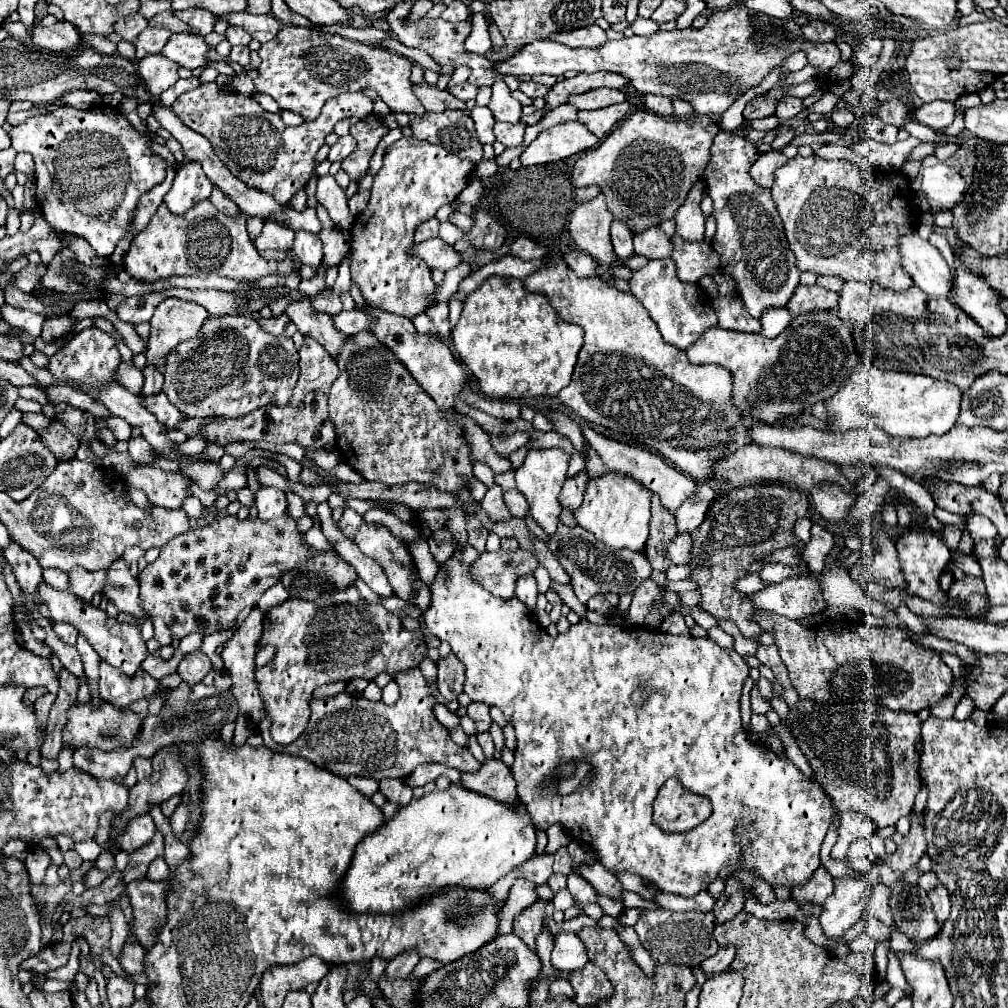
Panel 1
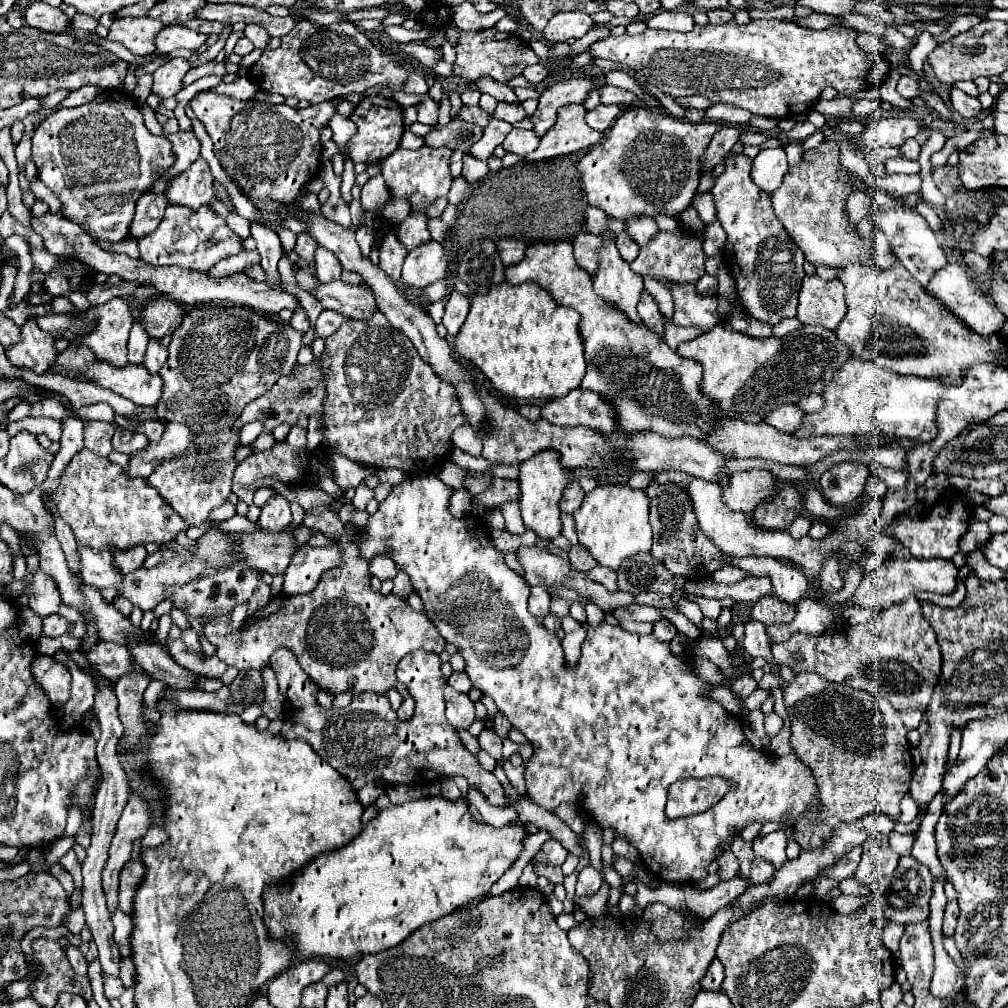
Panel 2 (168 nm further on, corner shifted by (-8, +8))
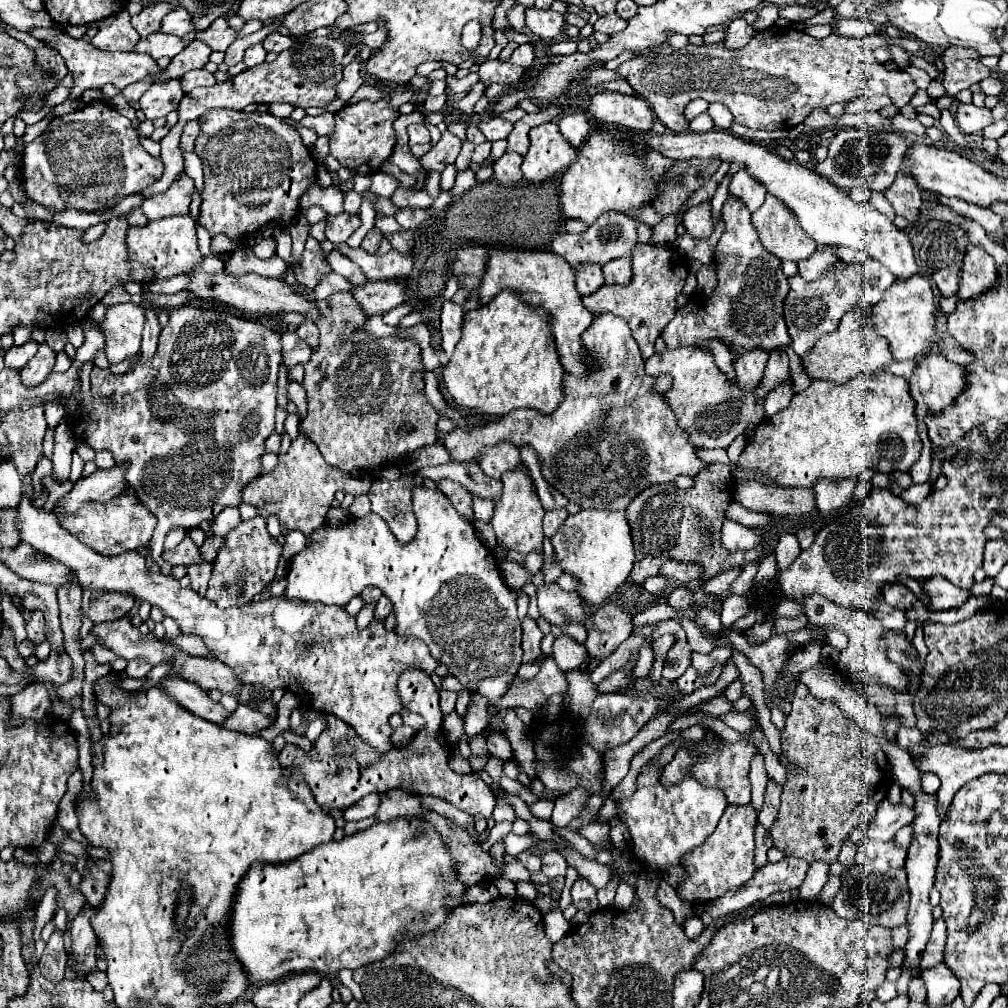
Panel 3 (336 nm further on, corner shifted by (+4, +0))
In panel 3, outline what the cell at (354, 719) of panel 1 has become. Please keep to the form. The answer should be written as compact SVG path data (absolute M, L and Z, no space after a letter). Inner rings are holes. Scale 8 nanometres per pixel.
M413 667L401 671L401 679L397 683L397 693L401 695L403 707L411 713L423 716L425 725L415 733L403 749L393 749L389 755L377 755L369 743L357 739L353 727L341 723L337 717L327 717L327 727L313 743L311 751L303 751L299 747L285 747L281 751L281 763L295 763L301 767L305 781L309 783L315 801L321 807L337 807L347 809L357 803L361 797L369 793L385 793L401 787L403 791L413 791L415 795L435 795L451 801L455 807L469 815L481 815L489 819L495 809L495 797L489 785L477 775L461 775L449 767L449 751L443 739L441 721L443 713L439 709L439 691L431 677L425 671L417 671Z

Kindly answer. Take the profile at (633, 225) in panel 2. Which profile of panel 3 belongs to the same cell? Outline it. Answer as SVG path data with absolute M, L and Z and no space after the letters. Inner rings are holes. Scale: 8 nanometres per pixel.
M609 211L609 213L601 215L583 235L571 235L571 233L557 235L551 241L551 251L561 255L563 259L567 259L569 265L577 265L577 263L599 263L599 265L603 265L611 259L629 255L635 245L637 245L637 221L633 217L621 213L621 211Z

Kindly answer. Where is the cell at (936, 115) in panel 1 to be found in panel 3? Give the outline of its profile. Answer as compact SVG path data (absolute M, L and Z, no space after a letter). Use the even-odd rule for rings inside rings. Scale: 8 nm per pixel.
M959 103L955 109L955 119L959 123L959 129L967 135L981 133L987 125L993 123L991 111L987 107L975 107L973 103L969 103L969 105Z

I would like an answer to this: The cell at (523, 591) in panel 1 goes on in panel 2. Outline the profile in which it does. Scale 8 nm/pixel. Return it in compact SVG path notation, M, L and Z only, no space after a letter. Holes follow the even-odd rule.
M531 587L531 597L529 597L529 613L537 617L539 623L543 623L545 615L549 613L549 603L551 597L545 587Z

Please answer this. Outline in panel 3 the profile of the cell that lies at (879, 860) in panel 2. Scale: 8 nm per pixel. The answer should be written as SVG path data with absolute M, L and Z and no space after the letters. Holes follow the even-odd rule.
M865 839L857 845L855 861L858 865L868 865L875 872L885 873L887 869L899 869L903 867L907 851L903 847L897 847L893 841L882 842L877 839Z

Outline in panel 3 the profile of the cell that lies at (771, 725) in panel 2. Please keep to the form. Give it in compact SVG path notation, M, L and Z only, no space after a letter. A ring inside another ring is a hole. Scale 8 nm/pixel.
M761 757L761 759L753 759L753 767L751 767L751 771L749 771L749 779L751 781L752 793L751 805L753 805L755 811L759 813L762 809L765 788L768 781L763 757Z

